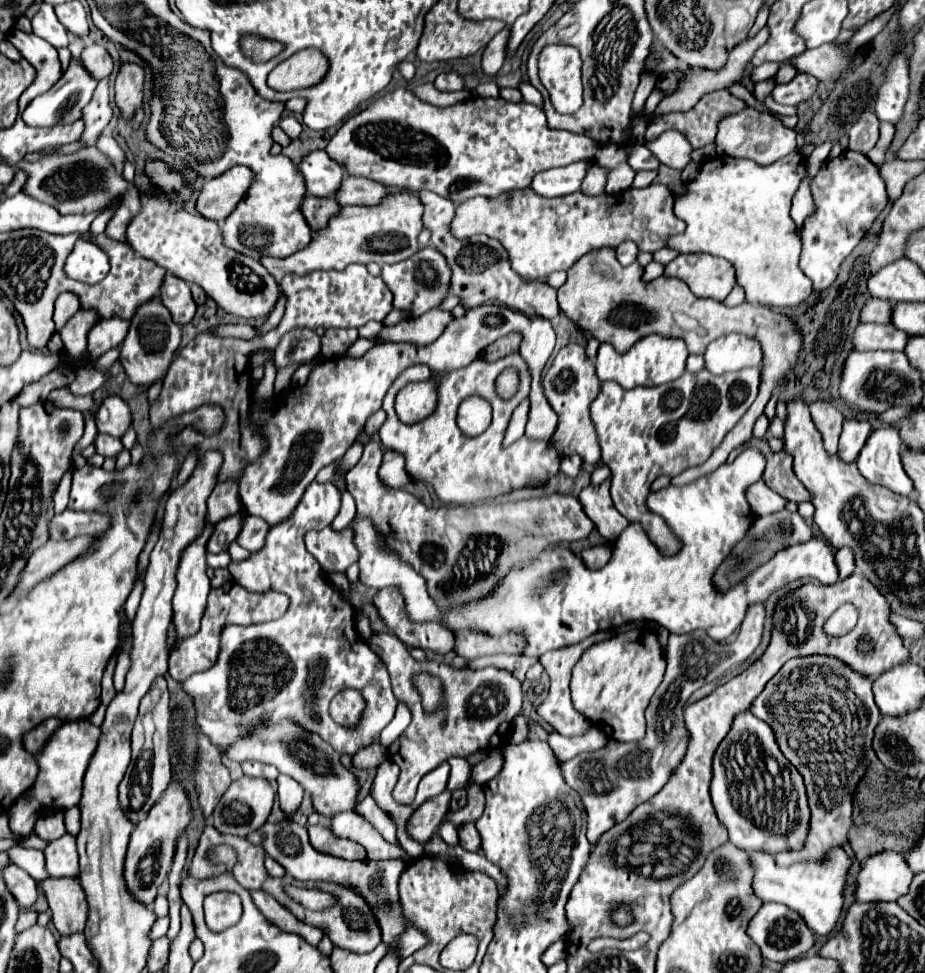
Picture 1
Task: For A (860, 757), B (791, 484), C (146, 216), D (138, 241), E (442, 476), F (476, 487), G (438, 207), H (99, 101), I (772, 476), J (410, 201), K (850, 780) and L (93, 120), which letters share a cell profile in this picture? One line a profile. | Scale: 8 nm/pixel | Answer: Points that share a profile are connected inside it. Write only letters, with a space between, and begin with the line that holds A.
A K
B I
C D
E F
G
H L
J

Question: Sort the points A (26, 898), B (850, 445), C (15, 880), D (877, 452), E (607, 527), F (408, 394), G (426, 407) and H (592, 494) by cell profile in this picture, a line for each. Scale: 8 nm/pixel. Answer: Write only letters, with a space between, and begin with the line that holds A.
A C
B
D
E H
F G

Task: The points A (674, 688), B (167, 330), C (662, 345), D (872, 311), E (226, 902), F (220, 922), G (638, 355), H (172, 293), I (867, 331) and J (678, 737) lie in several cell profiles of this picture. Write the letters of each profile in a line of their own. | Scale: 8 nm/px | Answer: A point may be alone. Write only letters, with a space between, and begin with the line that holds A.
A J
B
C G
D
E F
H
I

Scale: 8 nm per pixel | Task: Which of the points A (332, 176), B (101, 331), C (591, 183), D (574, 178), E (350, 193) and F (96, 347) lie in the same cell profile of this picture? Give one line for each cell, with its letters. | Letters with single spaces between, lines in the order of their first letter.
A
B F
C
D
E

